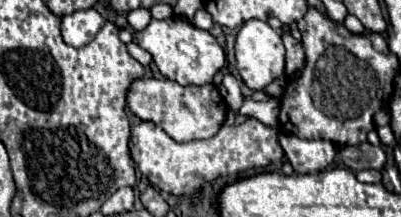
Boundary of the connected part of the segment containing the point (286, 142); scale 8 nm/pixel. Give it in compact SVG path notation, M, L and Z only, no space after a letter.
M279 133L279 143L297 173L321 171L331 165L337 153L331 141L305 141L291 133Z

